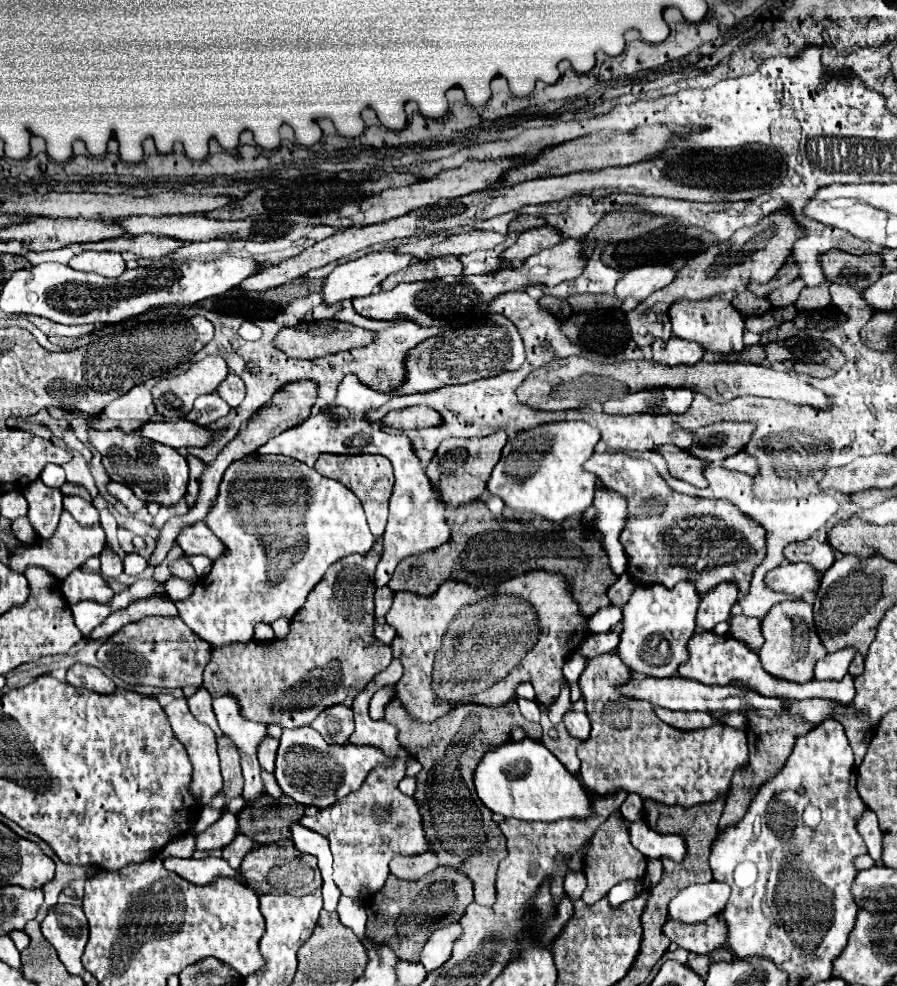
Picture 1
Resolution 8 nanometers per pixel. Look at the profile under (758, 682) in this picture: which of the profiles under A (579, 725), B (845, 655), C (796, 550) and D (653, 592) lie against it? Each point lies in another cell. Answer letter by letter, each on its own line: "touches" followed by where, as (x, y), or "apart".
A: apart
B: touches (829, 679)
C: apart
D: touches (688, 653)

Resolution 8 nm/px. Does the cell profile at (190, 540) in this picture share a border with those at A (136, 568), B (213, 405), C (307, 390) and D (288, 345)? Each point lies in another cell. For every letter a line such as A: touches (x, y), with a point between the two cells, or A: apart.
A: apart
B: apart
C: touches (185, 527)
D: apart

